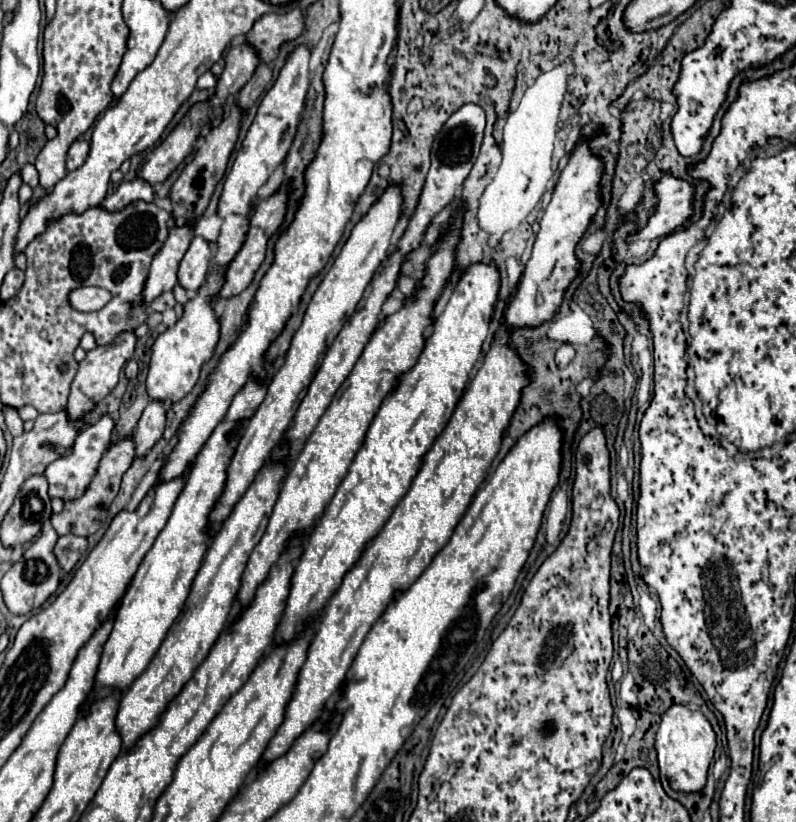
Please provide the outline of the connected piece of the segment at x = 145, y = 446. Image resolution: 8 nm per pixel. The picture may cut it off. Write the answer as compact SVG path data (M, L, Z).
M152 400L144 408L140 422L132 434L136 444L136 458L144 458L152 450L152 446L162 438L164 424L166 424L166 408L162 402Z

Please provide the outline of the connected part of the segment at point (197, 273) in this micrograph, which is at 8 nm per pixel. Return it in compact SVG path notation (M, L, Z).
M194 236L184 258L180 260L178 266L178 284L186 290L198 290L208 274L210 266L210 246L202 236Z

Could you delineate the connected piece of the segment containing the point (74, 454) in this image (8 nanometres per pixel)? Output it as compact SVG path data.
M102 416L96 424L86 426L74 440L74 444L64 452L64 456L56 458L54 462L50 462L44 470L44 476L48 480L48 496L50 498L60 498L60 500L74 500L80 498L88 484L92 482L92 476L96 474L98 462L102 458L102 454L110 448L110 436L114 430L114 420L110 416Z

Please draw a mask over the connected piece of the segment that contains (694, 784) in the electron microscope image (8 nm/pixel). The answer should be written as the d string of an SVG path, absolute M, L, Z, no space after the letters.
M674 704L662 714L662 722L656 732L656 752L658 760L664 762L666 766L666 778L672 790L678 792L702 790L706 786L706 774L714 756L714 748L716 734L700 710L690 710L682 704Z

